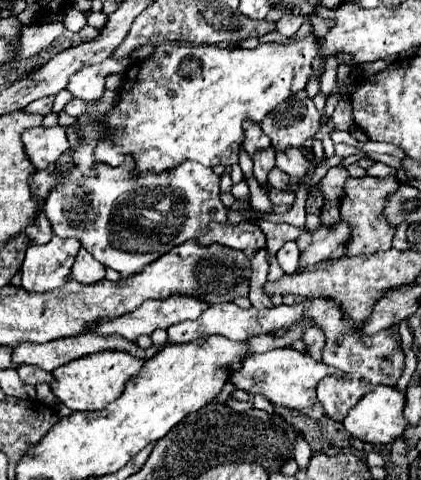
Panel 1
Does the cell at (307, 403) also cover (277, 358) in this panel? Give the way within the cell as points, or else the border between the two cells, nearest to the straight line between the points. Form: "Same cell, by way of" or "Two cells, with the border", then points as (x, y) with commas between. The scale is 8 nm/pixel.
Same cell, by way of (284, 390)

